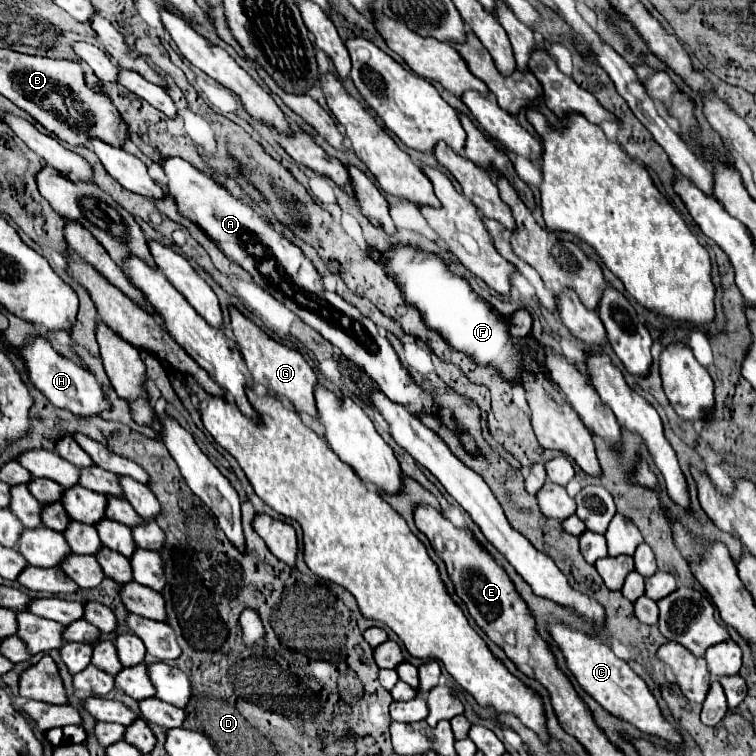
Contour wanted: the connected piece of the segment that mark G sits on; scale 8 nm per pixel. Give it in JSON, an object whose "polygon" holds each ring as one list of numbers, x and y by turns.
{"polygon":[[230,308,230,320,234,338,240,346,240,352,244,356,244,362,252,374,252,384,262,384,266,392,272,392,274,396,286,396,296,412,308,412,310,416,318,416,318,410,314,410,314,386,318,384,318,378,314,370,308,366,308,362,300,356,300,352,286,348,272,340,266,332,262,332,254,322,244,318,236,308]]}

